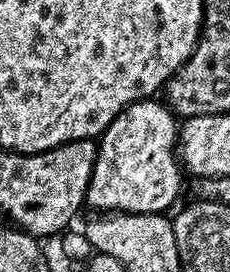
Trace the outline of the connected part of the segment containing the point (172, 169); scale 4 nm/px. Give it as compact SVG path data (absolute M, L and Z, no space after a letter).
M155 98L137 99L135 103L125 107L123 111L118 113L118 117L114 117L112 124L105 129L103 135L99 136L98 146L96 149L96 160L94 161L94 169L90 177L90 185L88 186L87 206L93 207L96 213L123 213L125 215L158 215L167 212L168 206L175 201L180 195L180 175L182 176L182 167L178 162L177 156L174 154L174 140L178 135L178 119L175 114L163 102L155 103Z

